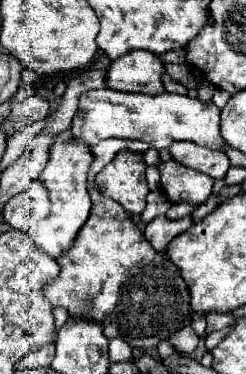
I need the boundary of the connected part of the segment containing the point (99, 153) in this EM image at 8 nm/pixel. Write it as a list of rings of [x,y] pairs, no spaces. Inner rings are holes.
[[[105,139],[93,149],[93,165],[89,169],[89,195],[93,201],[85,227],[77,233],[77,243],[61,259],[57,259],[61,271],[45,285],[43,295],[51,307],[65,307],[71,317],[93,319],[103,325],[107,339],[123,339],[129,347],[151,351],[159,341],[169,339],[173,333],[189,325],[189,291],[179,275],[179,269],[165,257],[165,253],[153,251],[143,237],[141,229],[133,223],[131,215],[109,197],[101,197],[91,189],[93,177],[119,153],[133,151],[145,153],[147,143],[125,143],[123,139]]]

